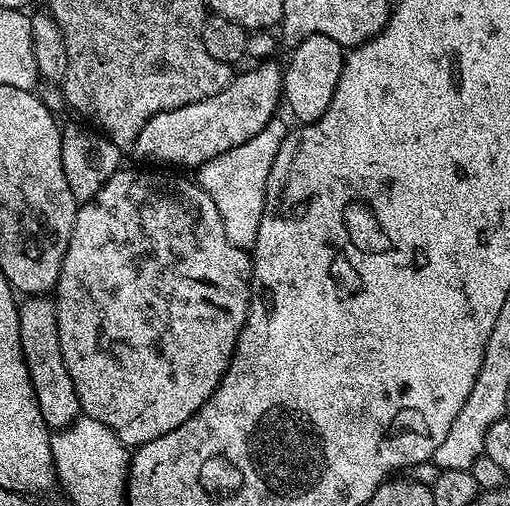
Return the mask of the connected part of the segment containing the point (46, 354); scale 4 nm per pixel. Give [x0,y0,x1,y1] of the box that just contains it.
[17,295,81,431]

